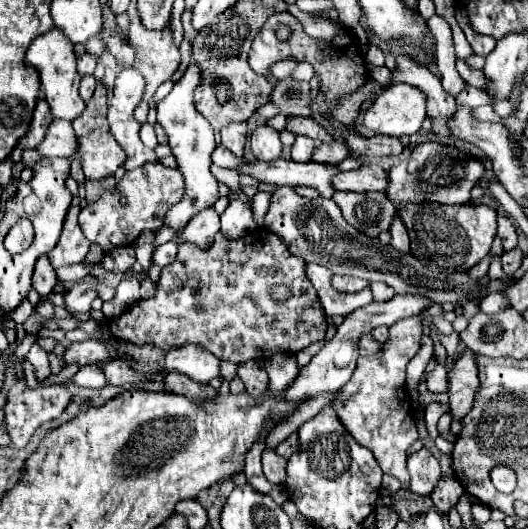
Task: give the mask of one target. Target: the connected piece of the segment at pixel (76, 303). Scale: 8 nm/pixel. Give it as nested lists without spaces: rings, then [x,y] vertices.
[[[80,280],[72,286],[72,290],[66,294],[66,310],[74,316],[80,312],[88,312],[92,300],[98,296],[98,288],[92,282]]]

